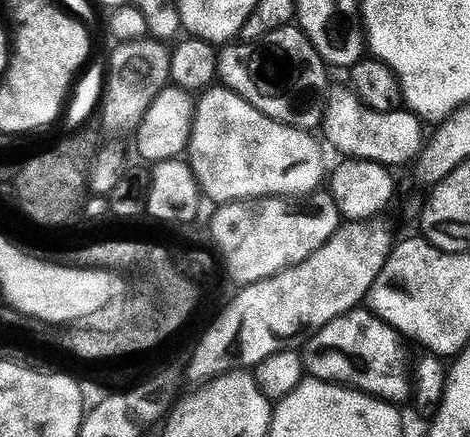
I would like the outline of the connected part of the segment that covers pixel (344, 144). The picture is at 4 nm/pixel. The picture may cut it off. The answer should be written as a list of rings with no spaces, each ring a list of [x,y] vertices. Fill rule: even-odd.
[[[349,85],[331,86],[326,100],[326,112],[322,114],[321,130],[326,131],[325,142],[348,159],[367,159],[382,163],[385,167],[398,169],[401,163],[413,164],[423,146],[422,127],[417,115],[406,109],[392,113],[380,113],[367,107],[361,97]]]

